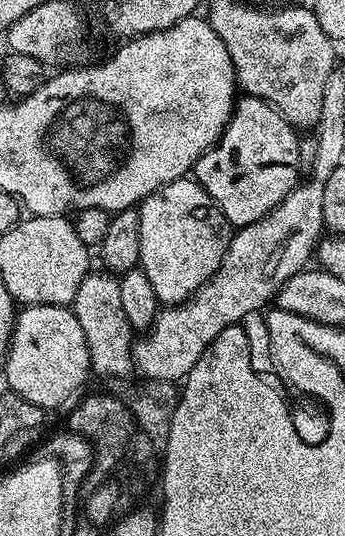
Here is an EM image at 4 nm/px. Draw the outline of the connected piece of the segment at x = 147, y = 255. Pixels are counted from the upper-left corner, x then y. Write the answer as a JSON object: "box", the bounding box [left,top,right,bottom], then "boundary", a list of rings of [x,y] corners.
{"box":[138,177,234,305],"boundary":[[[185,177],[159,187],[152,195],[146,196],[138,207],[140,213],[140,261],[139,270],[146,273],[150,285],[154,285],[157,300],[164,305],[184,303],[222,265],[228,243],[234,234],[226,217],[214,205],[214,201],[195,178]]]}

